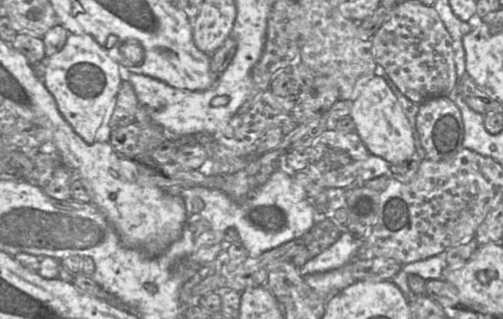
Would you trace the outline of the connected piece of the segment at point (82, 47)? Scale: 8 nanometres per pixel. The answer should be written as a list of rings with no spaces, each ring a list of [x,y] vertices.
[[[68,34],[64,47],[46,59],[43,83],[53,96],[60,114],[87,143],[95,142],[95,134],[103,121],[106,109],[117,96],[122,82],[120,67],[121,65],[109,56],[107,50],[88,34]]]

